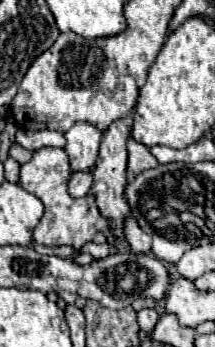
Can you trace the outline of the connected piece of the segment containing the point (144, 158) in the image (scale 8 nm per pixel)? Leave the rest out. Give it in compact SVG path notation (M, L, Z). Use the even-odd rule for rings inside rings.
M129 137L127 141L127 151L129 151L129 165L127 165L127 181L133 181L133 177L137 177L137 173L151 169L153 165L157 165L157 159L151 155L149 147L135 141L133 137Z

